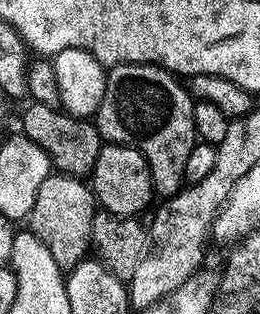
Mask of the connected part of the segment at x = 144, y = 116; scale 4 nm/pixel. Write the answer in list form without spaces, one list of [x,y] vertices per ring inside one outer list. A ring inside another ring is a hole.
[[[115,65],[107,72],[104,99],[96,114],[98,134],[103,142],[116,145],[131,145],[144,159],[150,168],[150,177],[154,180],[154,192],[159,198],[173,197],[183,188],[186,176],[184,163],[188,163],[188,151],[196,144],[194,131],[194,102],[189,88],[182,85],[175,74],[158,65]]]

